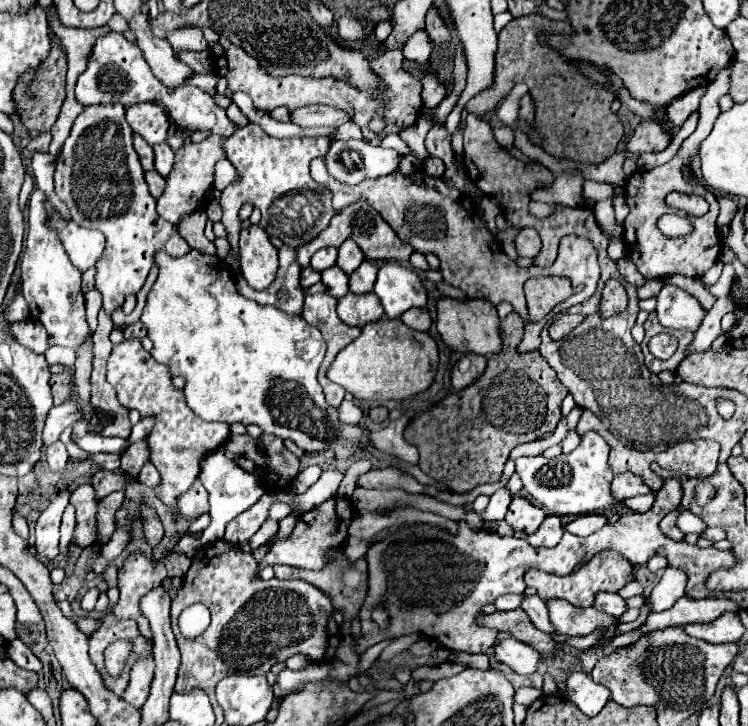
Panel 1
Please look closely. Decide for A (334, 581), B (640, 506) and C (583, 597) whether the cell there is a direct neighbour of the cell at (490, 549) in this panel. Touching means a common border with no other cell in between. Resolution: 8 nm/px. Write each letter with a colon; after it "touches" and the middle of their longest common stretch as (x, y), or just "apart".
A: touches (367, 589)
B: touches (646, 511)
C: touches (578, 567)

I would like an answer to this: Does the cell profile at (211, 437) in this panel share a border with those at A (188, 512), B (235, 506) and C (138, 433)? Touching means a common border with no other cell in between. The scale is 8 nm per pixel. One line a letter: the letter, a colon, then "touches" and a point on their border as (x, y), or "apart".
A: touches (184, 492)
B: touches (204, 457)
C: touches (151, 426)

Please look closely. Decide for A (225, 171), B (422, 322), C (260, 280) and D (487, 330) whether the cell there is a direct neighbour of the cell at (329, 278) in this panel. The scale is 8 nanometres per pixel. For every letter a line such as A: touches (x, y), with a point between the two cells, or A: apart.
A: apart
B: apart
C: apart
D: apart

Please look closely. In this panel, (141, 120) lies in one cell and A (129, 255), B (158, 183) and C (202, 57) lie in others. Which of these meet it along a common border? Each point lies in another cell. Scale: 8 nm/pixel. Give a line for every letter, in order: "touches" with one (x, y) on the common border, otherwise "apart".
A: touches (128, 122)
B: apart
C: apart

